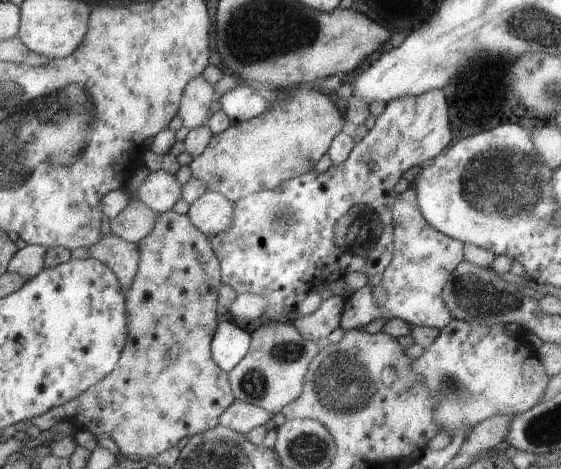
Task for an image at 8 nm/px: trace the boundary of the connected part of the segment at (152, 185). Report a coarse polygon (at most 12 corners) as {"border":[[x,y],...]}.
{"border":[[156,170],[136,194],[159,214],[181,199],[174,174]]}

